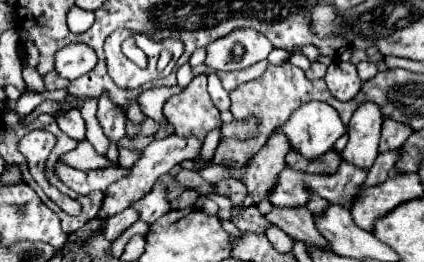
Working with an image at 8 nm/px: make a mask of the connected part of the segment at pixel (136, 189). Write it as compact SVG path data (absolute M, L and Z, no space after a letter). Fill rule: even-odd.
M171 134L171 136L163 138L163 140L153 140L153 142L143 150L143 156L135 162L135 166L131 168L129 176L125 176L123 180L115 182L115 184L107 190L105 200L103 200L103 208L99 210L97 218L93 218L91 222L87 222L79 232L71 234L71 236L69 236L69 242L75 242L77 238L87 238L89 234L99 232L103 218L113 216L113 214L117 214L117 212L123 212L131 202L139 200L139 198L143 196L143 192L147 194L147 190L151 190L153 182L155 182L161 174L167 174L175 164L179 164L179 162L183 162L183 160L193 160L193 158L197 158L197 156L199 156L199 150L201 150L201 142L199 142L197 138L179 138L179 136Z

